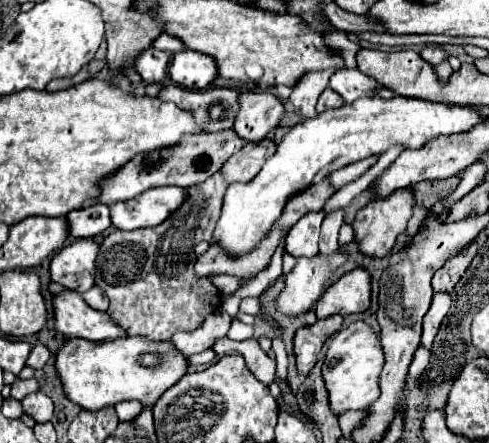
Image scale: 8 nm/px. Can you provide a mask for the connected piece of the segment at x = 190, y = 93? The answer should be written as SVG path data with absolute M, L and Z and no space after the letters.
M175 84L163 86L159 98L175 102L181 110L195 116L205 132L221 132L233 128L239 112L239 92L233 88L209 88L187 90Z

